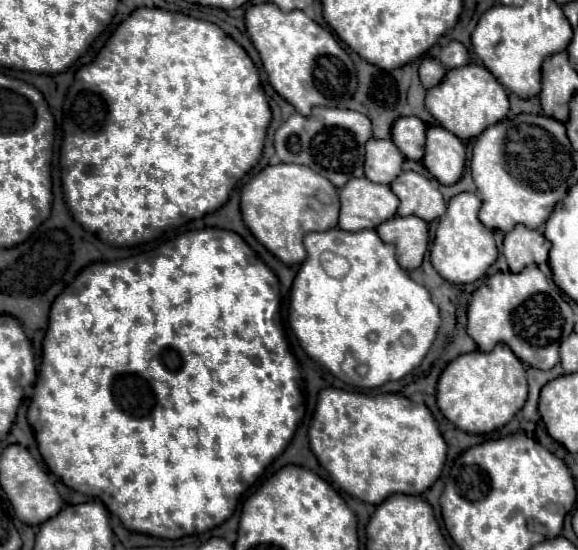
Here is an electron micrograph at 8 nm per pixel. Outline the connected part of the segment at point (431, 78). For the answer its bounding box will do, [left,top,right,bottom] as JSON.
[420,59,446,89]

